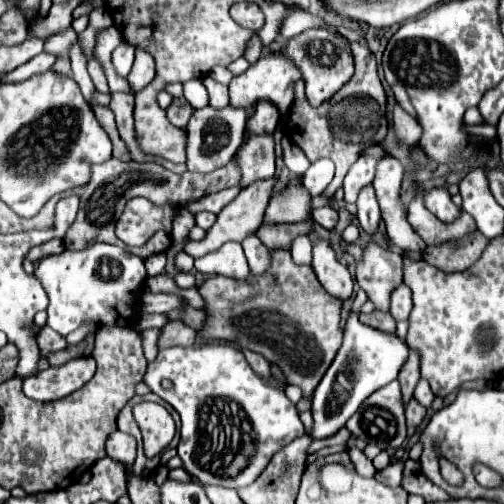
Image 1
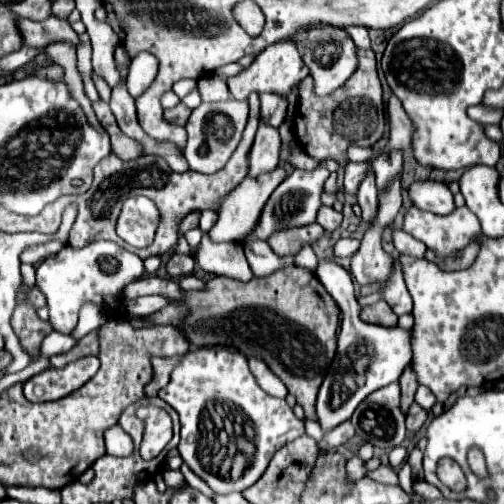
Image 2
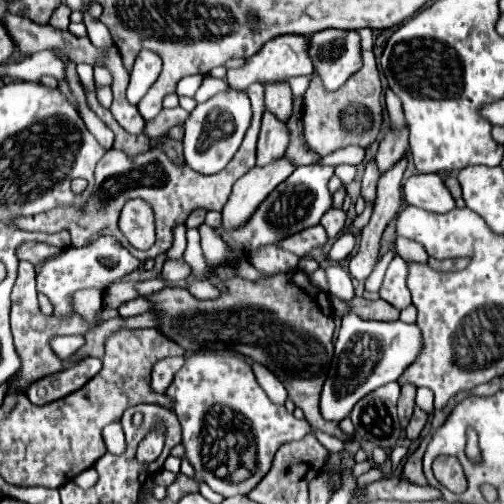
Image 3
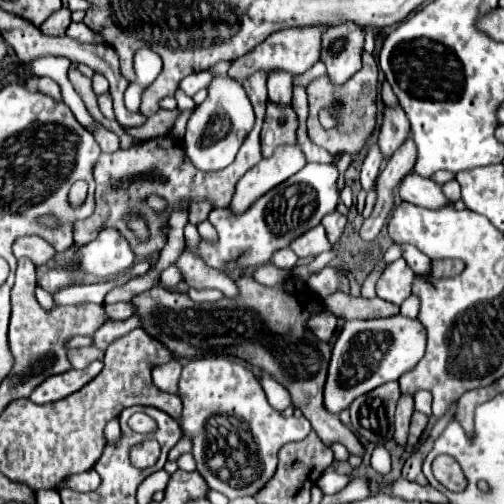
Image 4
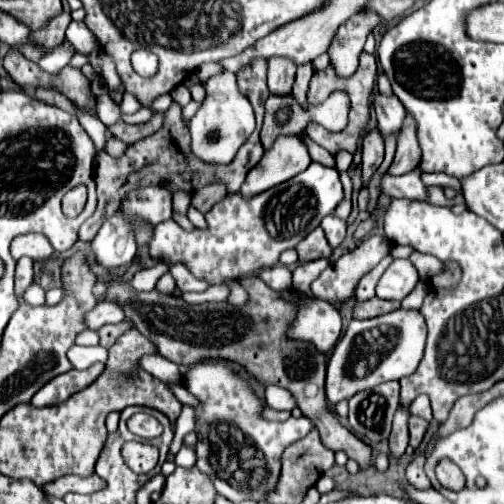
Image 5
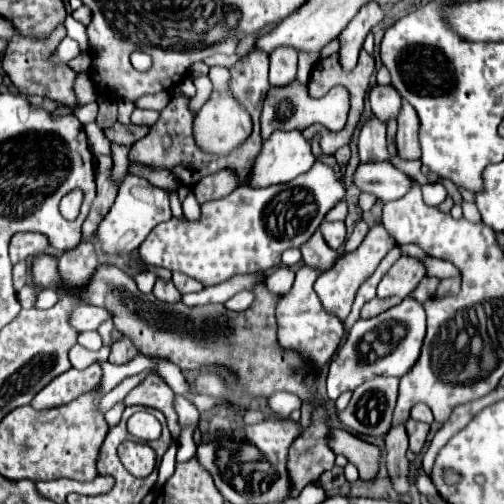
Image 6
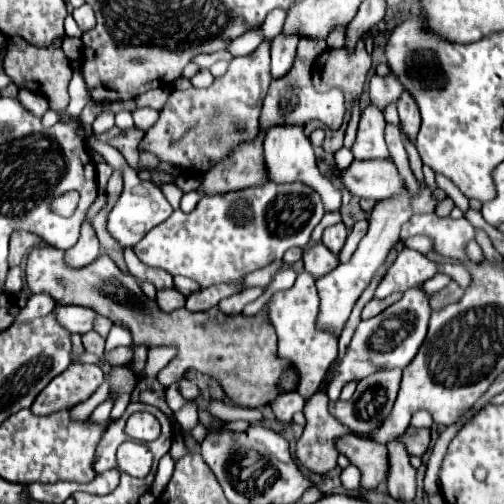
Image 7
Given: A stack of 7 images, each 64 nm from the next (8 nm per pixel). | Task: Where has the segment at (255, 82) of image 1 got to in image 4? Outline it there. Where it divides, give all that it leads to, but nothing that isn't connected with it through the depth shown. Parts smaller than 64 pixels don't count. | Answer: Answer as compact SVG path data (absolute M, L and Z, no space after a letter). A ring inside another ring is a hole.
M288 28L284 32L274 32L272 36L268 36L268 40L264 40L264 44L256 46L254 52L250 52L248 56L242 56L238 60L234 60L234 64L230 66L230 78L244 82L248 76L252 76L254 72L280 72L286 70L294 76L304 74L306 70L310 70L316 62L318 62L318 54L320 54L320 34L324 28Z

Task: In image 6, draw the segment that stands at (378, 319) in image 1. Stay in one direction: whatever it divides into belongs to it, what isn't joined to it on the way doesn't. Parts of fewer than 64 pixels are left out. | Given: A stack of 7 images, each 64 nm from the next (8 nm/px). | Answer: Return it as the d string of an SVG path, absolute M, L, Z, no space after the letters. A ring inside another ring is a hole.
M372 298L370 302L364 304L364 308L360 312L360 318L374 318L374 316L390 310L392 306L396 306L400 302L402 302L400 298L384 298L384 300L382 298Z

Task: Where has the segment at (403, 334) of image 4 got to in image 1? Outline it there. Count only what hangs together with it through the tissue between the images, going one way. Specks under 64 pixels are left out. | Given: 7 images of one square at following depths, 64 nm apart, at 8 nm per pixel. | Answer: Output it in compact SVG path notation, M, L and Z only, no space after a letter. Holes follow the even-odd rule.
M318 236L312 244L312 268L316 270L316 276L320 284L326 288L328 294L340 296L342 300L352 296L352 276L344 264L336 258L336 252L332 248L332 242L328 238ZM350 314L344 326L344 342L340 352L336 354L332 366L326 370L312 398L312 428L306 432L312 440L322 440L334 436L348 418L362 406L362 402L376 392L378 388L392 382L402 364L408 358L408 346L396 334L374 332L374 328L366 328L358 322L356 314Z

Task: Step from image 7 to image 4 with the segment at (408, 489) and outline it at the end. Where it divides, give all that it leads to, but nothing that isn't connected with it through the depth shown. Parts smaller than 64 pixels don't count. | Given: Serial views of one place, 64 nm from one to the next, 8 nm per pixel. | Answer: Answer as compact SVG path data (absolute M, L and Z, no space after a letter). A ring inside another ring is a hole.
M402 394L398 400L398 408L396 408L396 442L400 446L406 444L406 434L408 434L408 424L414 412L414 398L410 394Z

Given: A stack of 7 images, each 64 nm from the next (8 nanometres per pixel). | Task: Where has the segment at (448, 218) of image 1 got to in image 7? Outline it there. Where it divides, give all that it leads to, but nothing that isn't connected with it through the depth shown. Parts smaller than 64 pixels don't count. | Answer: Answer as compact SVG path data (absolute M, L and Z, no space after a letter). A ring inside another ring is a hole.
M354 160L348 170L338 172L338 180L344 182L344 186L350 190L352 196L358 198L372 198L376 202L396 198L404 190L404 180L398 174L398 168L392 160Z

